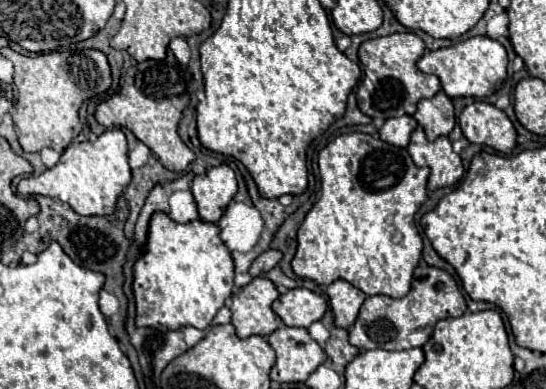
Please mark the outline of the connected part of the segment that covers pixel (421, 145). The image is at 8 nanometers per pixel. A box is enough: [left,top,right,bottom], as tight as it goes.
[408,127,464,191]

